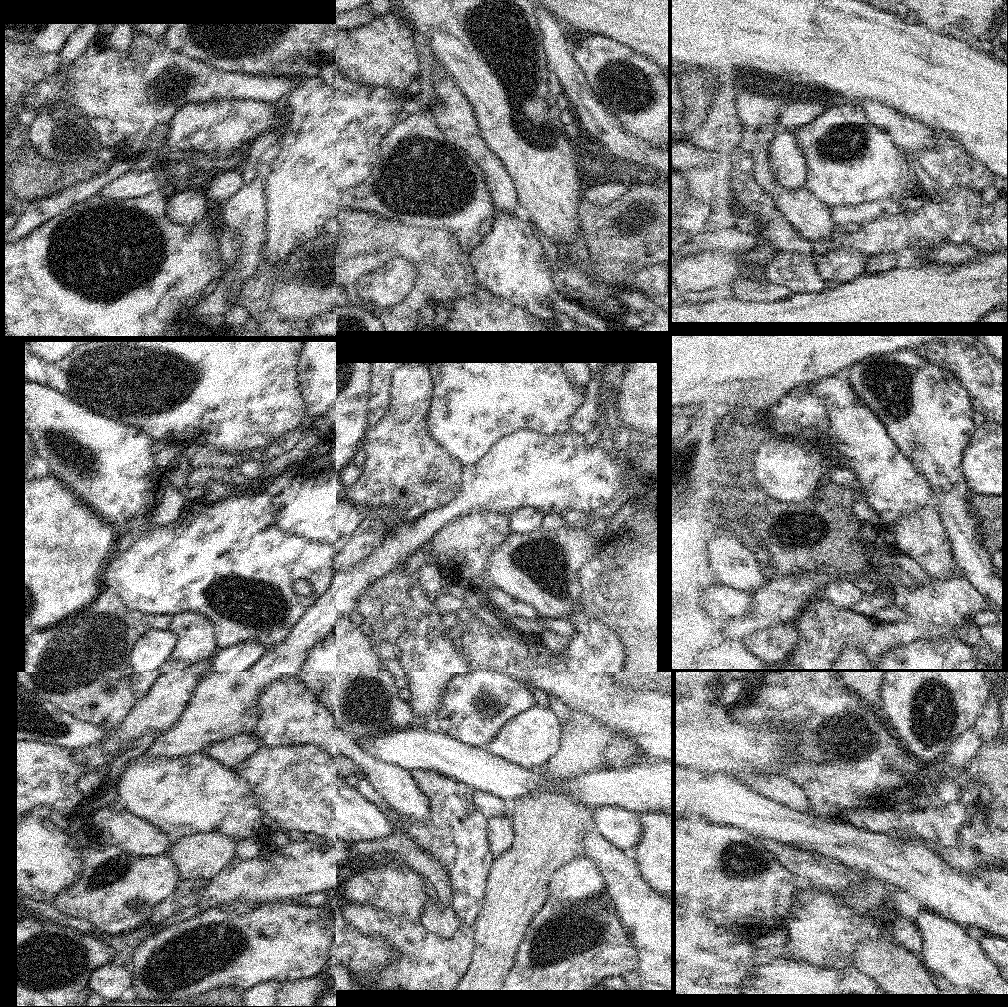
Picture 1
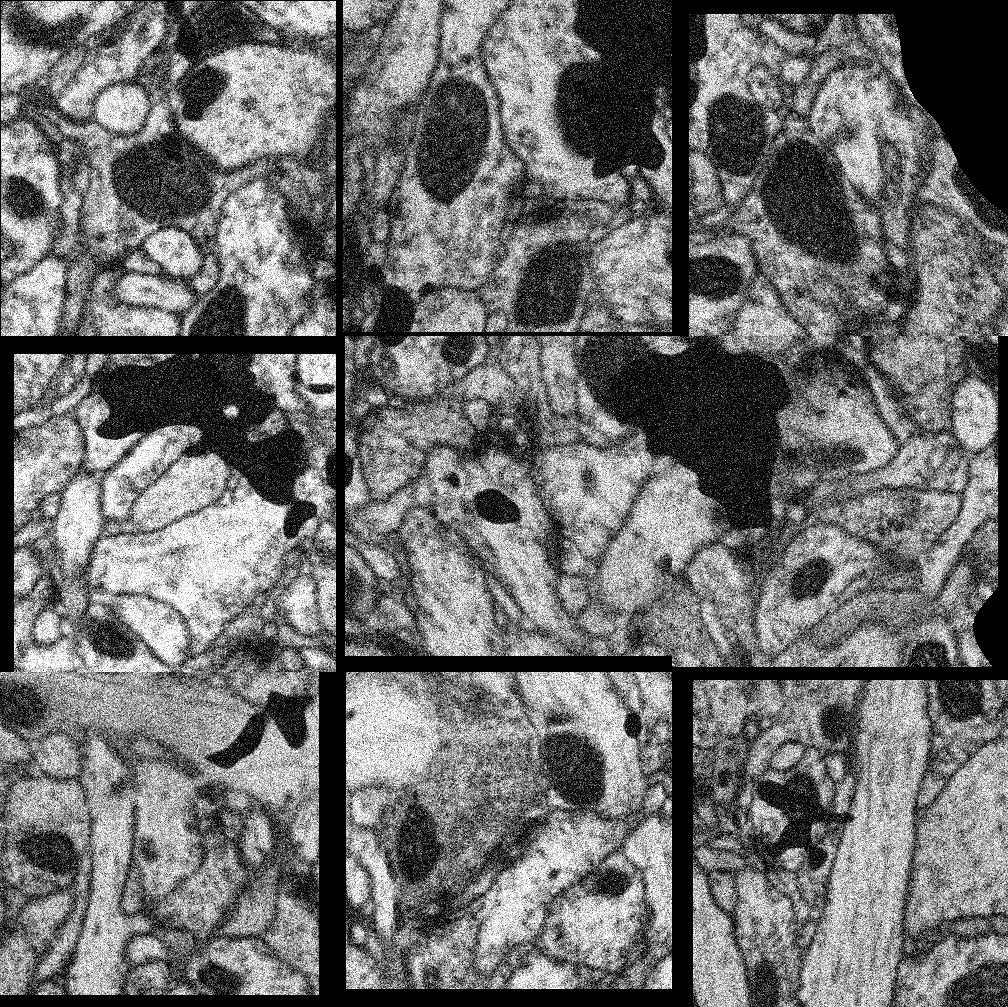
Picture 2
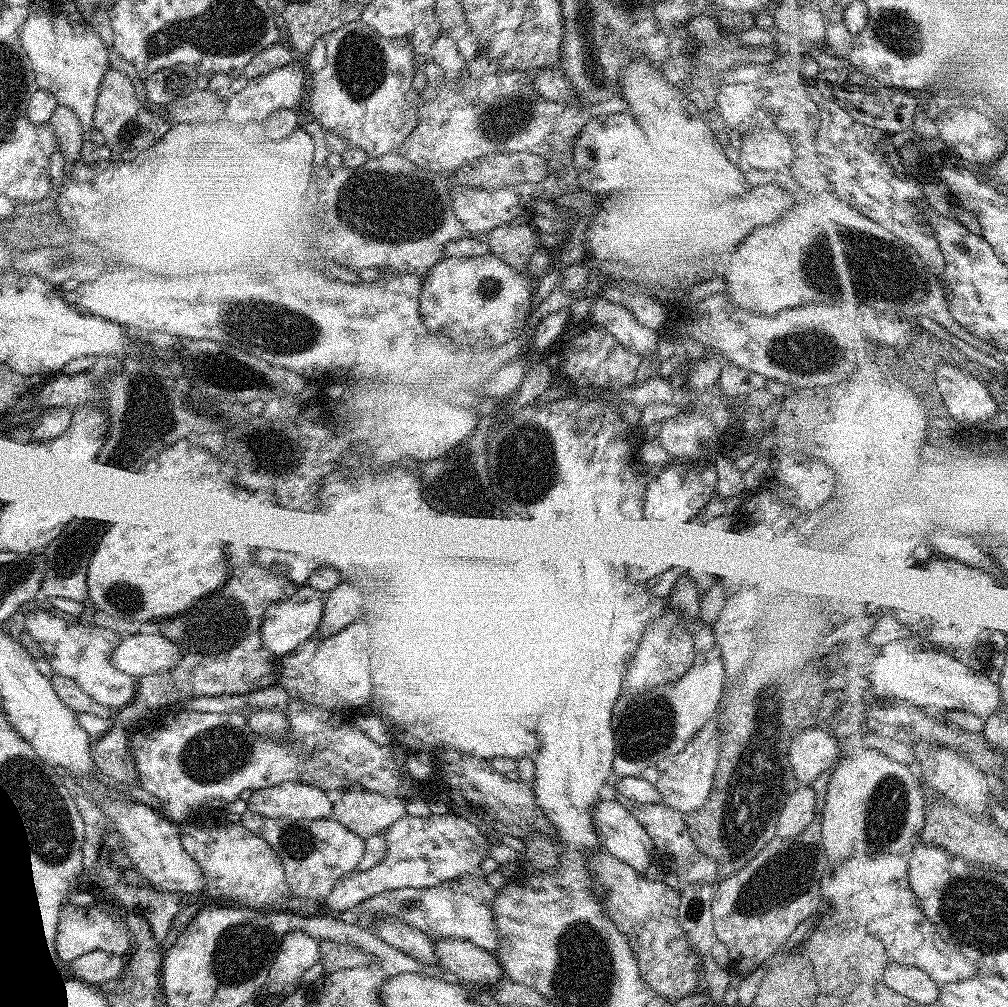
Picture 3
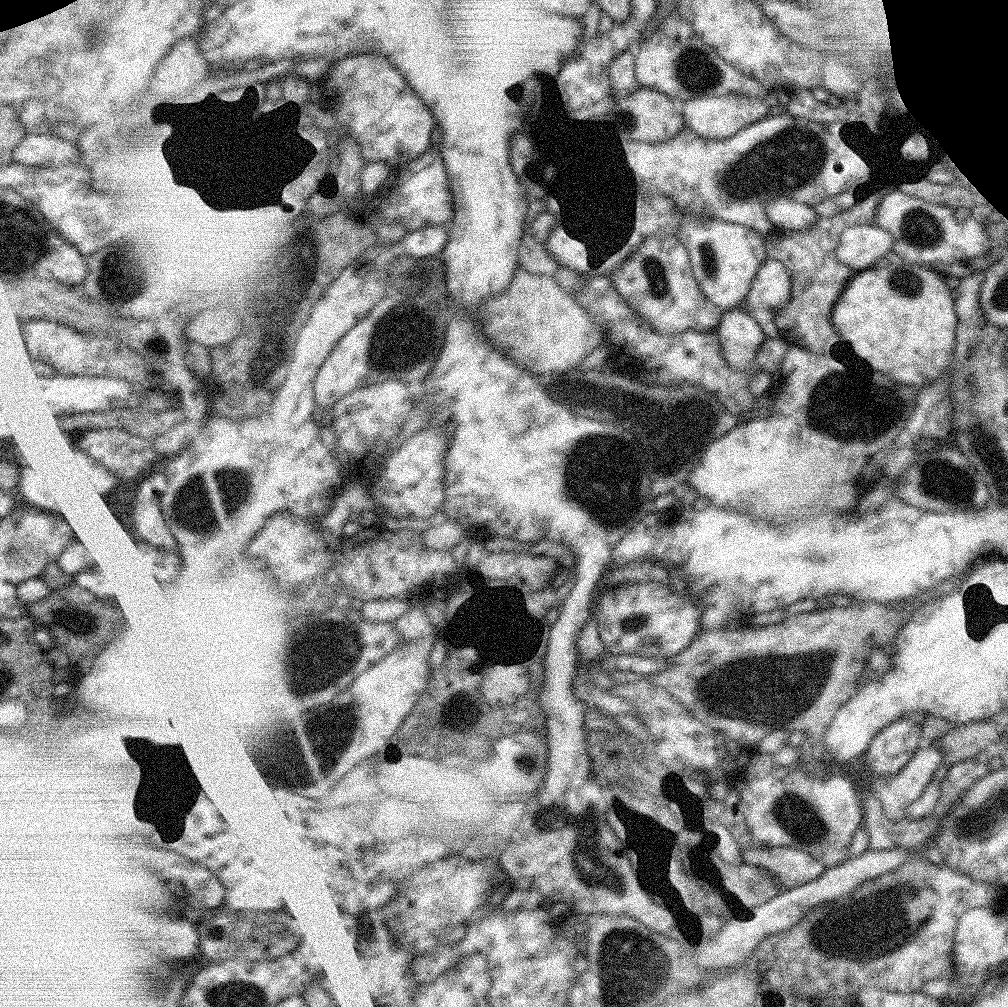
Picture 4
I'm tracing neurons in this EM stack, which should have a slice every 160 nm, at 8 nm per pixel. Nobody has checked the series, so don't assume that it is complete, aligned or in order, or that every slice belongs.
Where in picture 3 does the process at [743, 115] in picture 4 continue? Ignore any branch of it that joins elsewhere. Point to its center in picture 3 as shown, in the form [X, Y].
[287, 800]

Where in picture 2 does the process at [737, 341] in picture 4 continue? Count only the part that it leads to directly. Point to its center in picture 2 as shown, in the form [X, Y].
[143, 289]

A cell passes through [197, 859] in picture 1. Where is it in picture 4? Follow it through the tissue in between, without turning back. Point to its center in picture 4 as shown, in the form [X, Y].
[649, 114]

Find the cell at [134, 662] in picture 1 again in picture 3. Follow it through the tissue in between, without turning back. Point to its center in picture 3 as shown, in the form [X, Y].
[291, 623]

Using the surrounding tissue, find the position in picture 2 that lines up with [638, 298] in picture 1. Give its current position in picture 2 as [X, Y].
[622, 651]

